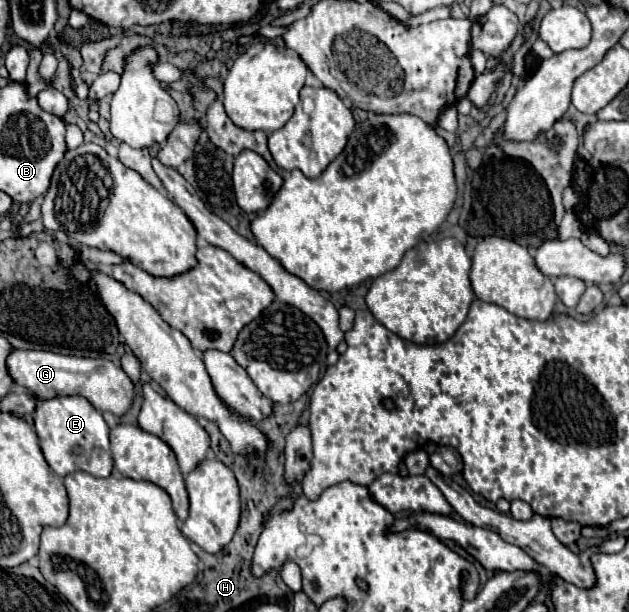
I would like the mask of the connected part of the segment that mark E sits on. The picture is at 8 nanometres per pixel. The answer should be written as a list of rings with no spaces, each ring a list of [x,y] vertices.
[[[58,396],[44,400],[34,412],[34,426],[40,438],[42,454],[54,474],[66,476],[76,470],[84,470],[92,476],[106,478],[112,472],[112,456],[108,442],[108,424],[88,400],[82,396]]]

